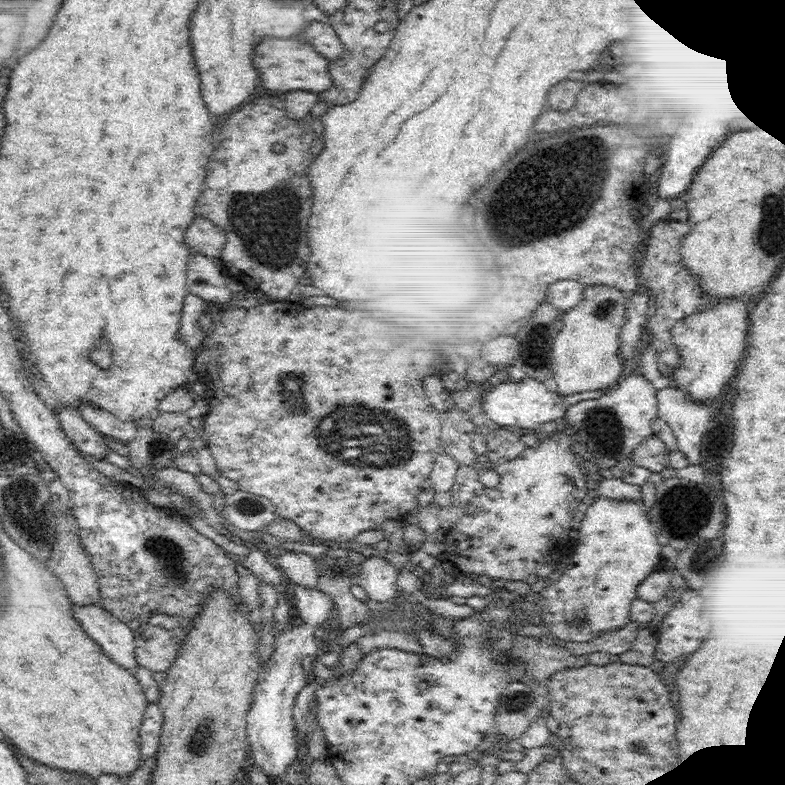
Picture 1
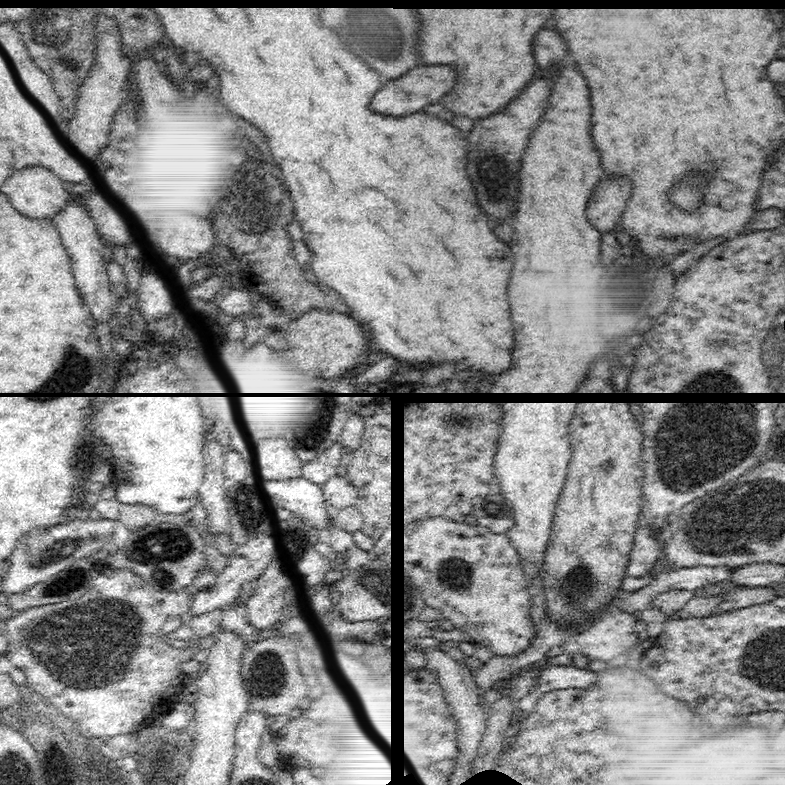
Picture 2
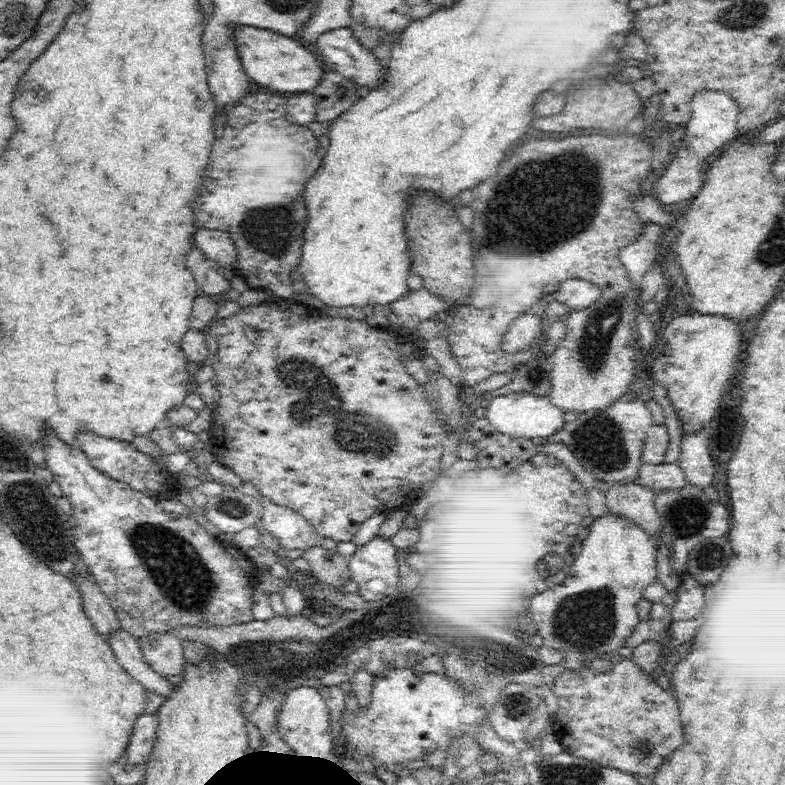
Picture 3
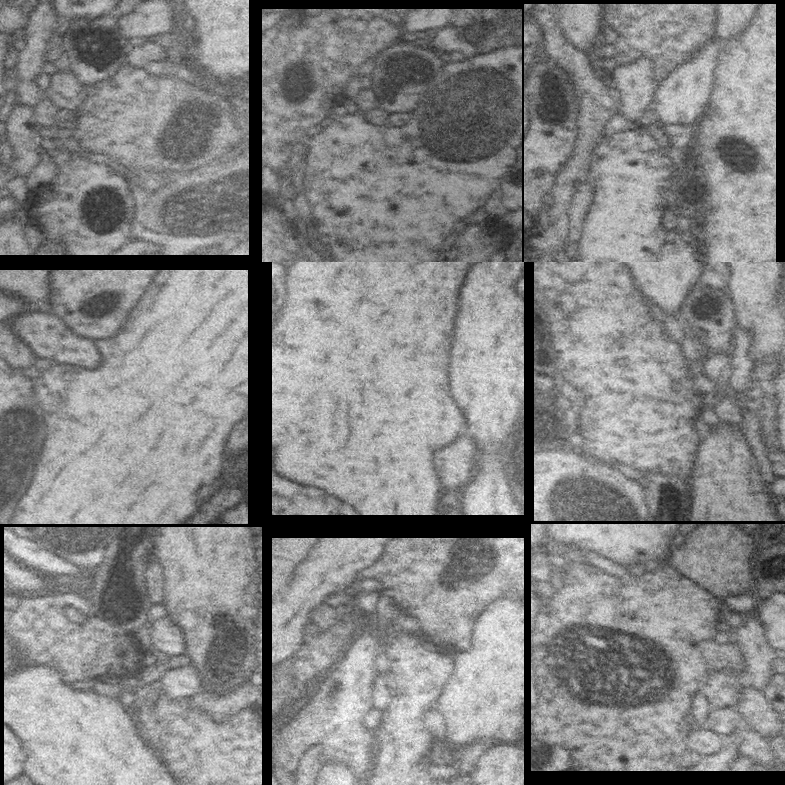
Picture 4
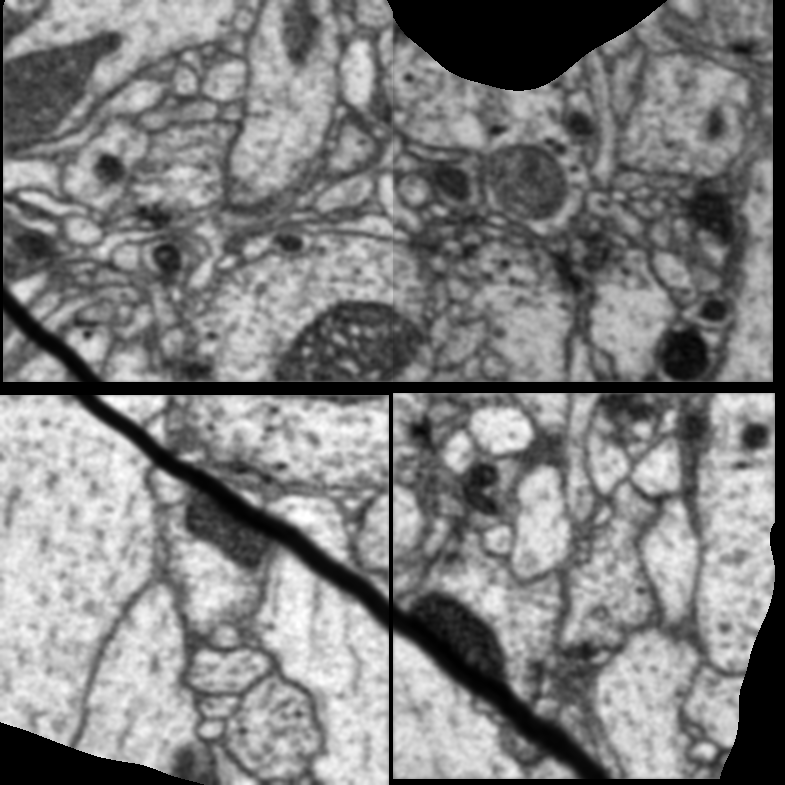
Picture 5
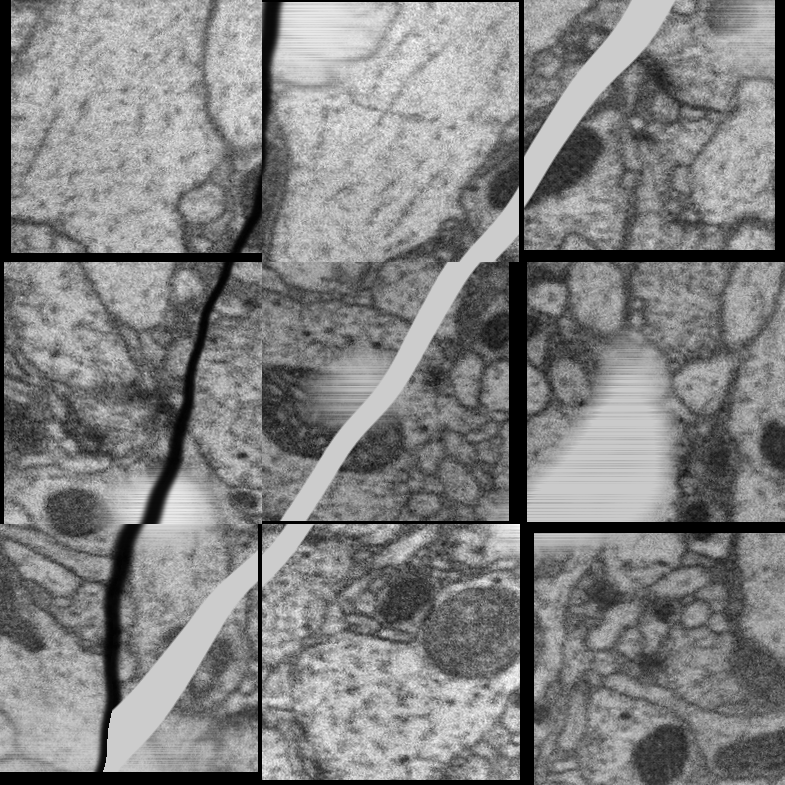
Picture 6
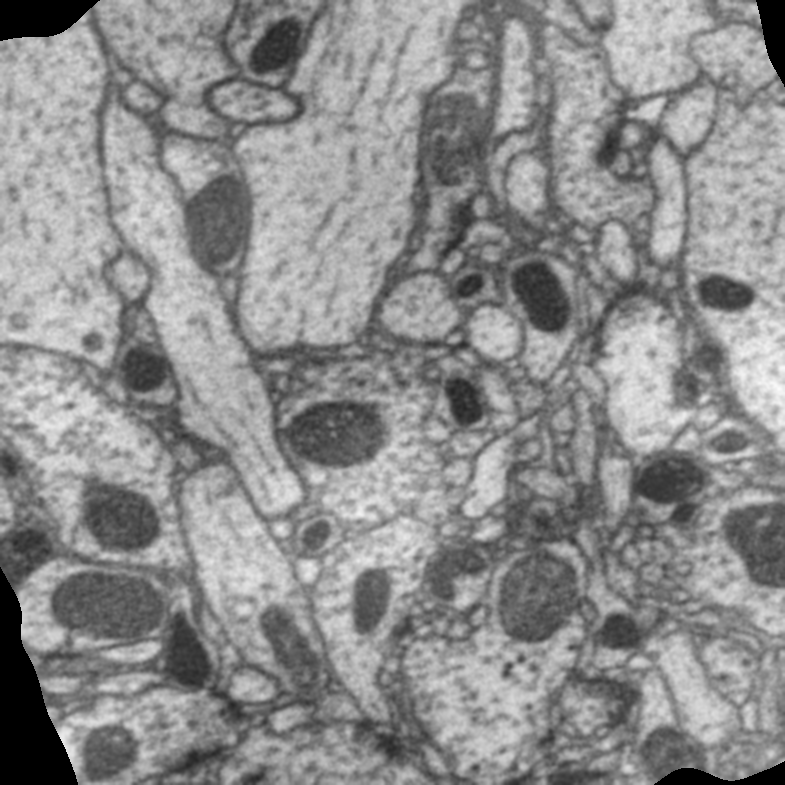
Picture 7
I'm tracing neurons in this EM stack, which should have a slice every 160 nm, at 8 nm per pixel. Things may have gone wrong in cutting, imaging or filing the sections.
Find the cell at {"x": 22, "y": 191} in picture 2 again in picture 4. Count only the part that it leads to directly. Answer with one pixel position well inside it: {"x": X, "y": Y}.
{"x": 502, "y": 774}

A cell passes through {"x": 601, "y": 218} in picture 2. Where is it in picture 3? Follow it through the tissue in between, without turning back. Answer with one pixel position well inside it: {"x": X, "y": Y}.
{"x": 216, "y": 244}

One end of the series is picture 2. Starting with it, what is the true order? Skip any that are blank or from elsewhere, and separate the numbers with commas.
2, 7, 4, 6, 5, 1, 3

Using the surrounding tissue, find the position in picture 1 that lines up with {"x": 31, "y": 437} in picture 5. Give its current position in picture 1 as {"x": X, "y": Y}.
{"x": 54, "y": 237}

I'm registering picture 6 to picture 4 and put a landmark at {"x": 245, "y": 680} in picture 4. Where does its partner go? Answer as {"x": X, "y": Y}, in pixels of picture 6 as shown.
{"x": 231, "y": 668}

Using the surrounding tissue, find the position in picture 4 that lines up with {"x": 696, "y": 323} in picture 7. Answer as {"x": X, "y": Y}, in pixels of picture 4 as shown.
{"x": 693, "y": 160}

